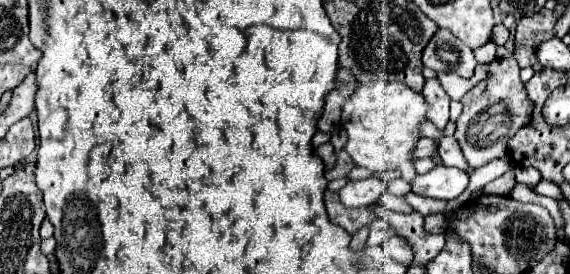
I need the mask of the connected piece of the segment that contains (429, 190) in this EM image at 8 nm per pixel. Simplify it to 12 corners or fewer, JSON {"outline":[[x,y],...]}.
{"outline":[[440,164],[416,176],[412,192],[454,200],[468,186],[466,172]]}

